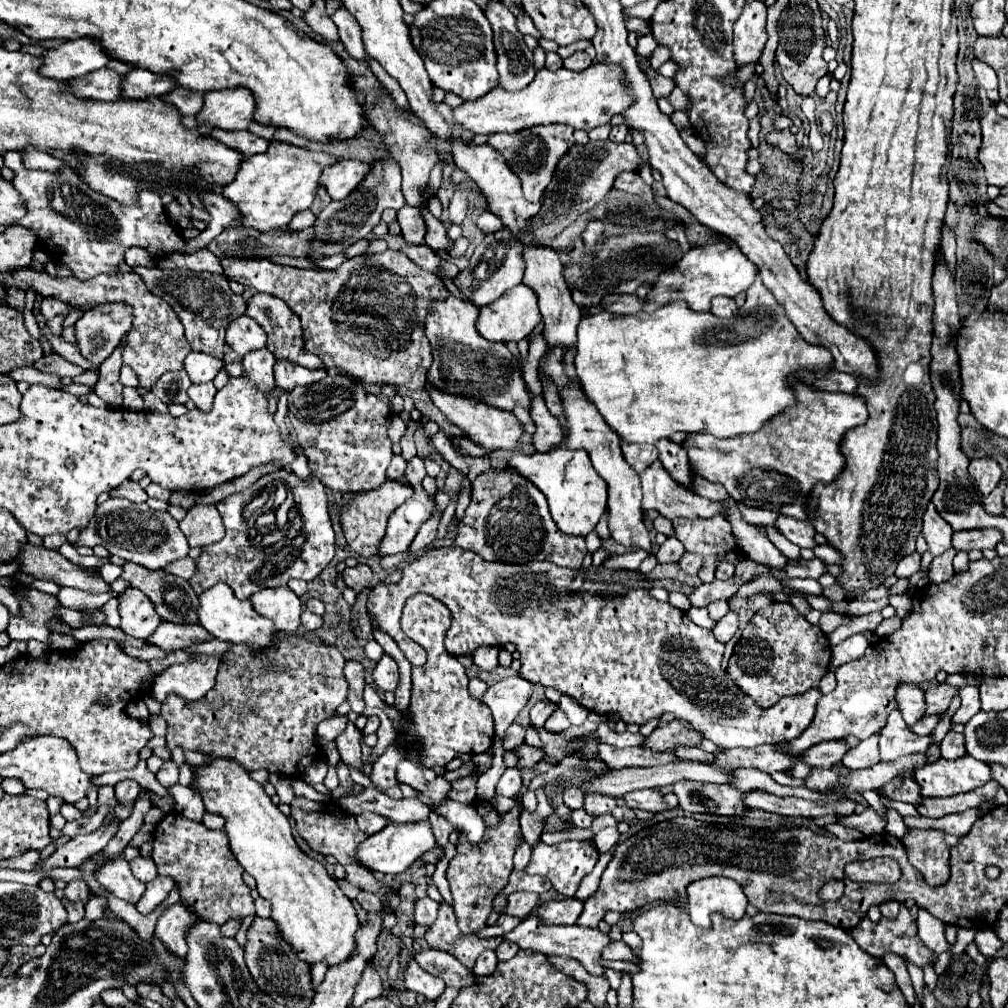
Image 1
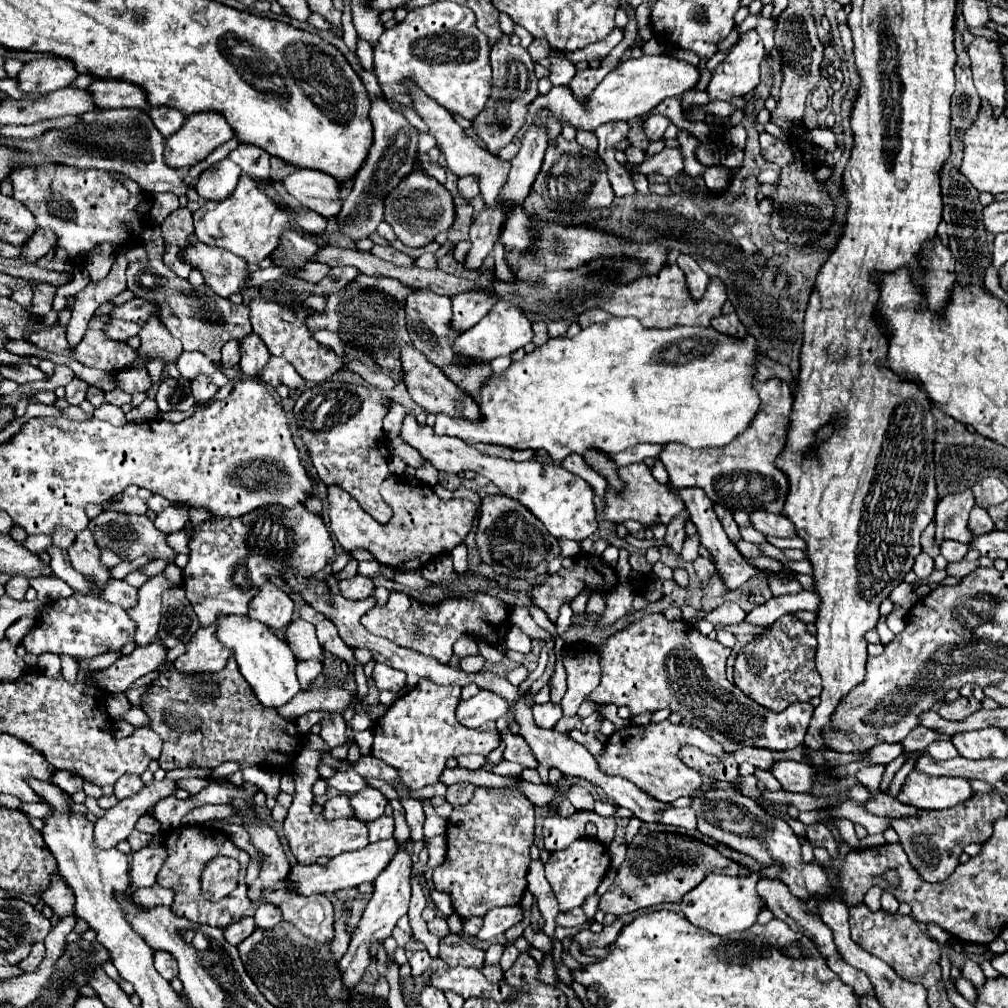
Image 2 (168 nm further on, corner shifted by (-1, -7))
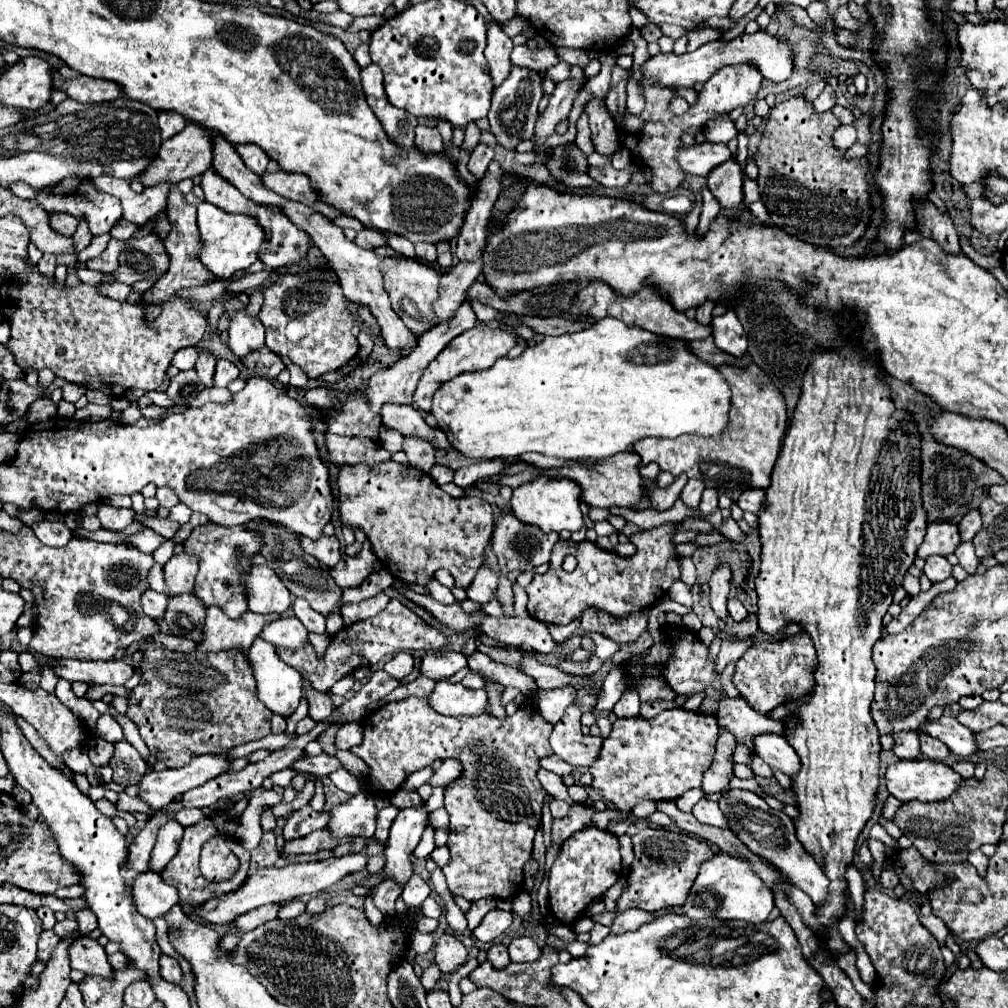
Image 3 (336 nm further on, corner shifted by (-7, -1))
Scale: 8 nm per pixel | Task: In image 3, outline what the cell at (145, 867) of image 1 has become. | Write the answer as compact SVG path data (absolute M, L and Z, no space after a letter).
M168 820L160 830L156 838L156 846L152 850L152 870L162 872L162 868L172 860L172 856L178 852L180 836L184 828L176 820Z

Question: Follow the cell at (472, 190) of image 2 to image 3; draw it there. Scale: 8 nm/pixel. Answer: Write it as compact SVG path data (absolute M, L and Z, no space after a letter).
M478 144L474 148L474 152L472 152L472 156L470 156L470 162L468 162L470 174L480 180L486 174L488 164L492 162L492 158L494 158L494 150L490 146L486 146L486 144Z

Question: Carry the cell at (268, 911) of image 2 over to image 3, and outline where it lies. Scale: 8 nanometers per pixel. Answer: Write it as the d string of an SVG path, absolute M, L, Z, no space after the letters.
M302 900L286 902L286 904L280 908L280 918L284 918L284 920L288 920L288 918L296 918L296 916L300 916L304 910L306 910L306 904L304 904Z

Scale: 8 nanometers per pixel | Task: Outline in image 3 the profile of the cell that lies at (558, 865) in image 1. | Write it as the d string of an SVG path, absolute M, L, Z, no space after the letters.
M586 826L574 832L558 852L548 876L548 908L552 916L570 926L574 924L580 914L586 910L590 902L602 898L604 892L616 884L620 876L622 860L620 860L620 842L614 834L598 830L596 826Z

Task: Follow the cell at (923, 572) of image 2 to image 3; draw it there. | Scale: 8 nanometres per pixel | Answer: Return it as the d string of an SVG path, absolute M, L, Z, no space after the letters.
M930 556L926 560L924 574L930 578L930 582L942 582L942 580L946 580L946 578L952 576L952 566L942 556Z

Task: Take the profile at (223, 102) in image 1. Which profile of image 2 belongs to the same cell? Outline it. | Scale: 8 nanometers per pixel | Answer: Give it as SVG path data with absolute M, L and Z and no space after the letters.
M218 112L190 114L182 128L166 140L166 164L172 168L194 166L214 148L234 138L234 130Z

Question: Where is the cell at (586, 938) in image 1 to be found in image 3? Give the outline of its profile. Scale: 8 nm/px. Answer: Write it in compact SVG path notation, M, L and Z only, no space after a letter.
M626 910L626 912L620 912L618 918L614 920L612 932L622 934L622 932L628 932L628 930L638 930L642 924L652 922L652 920L654 920L654 916L644 912L644 910Z

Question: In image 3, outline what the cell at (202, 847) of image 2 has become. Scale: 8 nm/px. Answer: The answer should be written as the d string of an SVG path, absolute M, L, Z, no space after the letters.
M202 818L200 822L184 828L184 838L182 838L182 842L180 842L180 846L178 846L176 856L174 856L174 858L164 866L164 870L160 872L160 876L164 878L166 884L178 888L178 892L180 892L180 904L182 904L184 908L196 908L196 906L200 906L202 902L210 900L210 896L220 896L220 894L226 894L226 892L234 892L234 890L240 888L240 886L244 884L244 880L246 880L246 872L248 872L248 864L250 864L250 852L246 852L236 840L228 840L228 844L232 846L234 854L236 854L238 860L240 860L238 872L236 872L232 878L222 880L222 882L218 882L218 884L212 884L212 882L208 882L208 880L202 878L200 868L198 868L200 850L202 850L202 844L204 844L208 838L216 836L216 834L218 834L218 830L216 830L216 826L214 826L214 822L212 822L210 818Z

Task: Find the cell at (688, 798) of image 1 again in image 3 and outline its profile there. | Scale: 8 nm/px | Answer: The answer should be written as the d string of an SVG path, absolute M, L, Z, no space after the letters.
M734 790L732 794L726 794L720 798L720 806L724 810L724 814L728 814L728 822L734 830L734 834L748 844L748 848L756 854L760 854L762 858L766 858L768 862L772 862L794 886L798 886L800 890L804 890L814 904L822 904L824 898L828 896L828 878L824 876L820 864L810 858L802 844L796 840L796 832L794 832L794 822L792 818L788 818L782 810L774 810L770 808L760 796L756 796L754 792L748 790Z

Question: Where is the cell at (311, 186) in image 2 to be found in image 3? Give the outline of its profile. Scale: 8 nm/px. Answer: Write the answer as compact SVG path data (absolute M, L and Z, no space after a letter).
M264 172L262 176L262 184L264 188L288 198L288 200L294 200L294 202L302 202L306 206L312 206L318 196L316 192L312 192L312 184L306 176L302 174L286 174L286 172Z

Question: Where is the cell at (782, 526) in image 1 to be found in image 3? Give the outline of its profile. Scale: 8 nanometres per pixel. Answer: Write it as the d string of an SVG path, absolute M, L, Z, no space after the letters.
M752 488L752 490L744 490L738 498L738 506L742 510L754 512L758 514L762 510L762 500L764 500L764 490L762 488Z

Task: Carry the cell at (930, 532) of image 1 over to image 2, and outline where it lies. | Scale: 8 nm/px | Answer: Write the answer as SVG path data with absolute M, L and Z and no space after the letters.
M944 540L940 544L940 554L948 562L960 562L966 552L968 552L968 544L962 544L962 542L956 542L956 540Z

